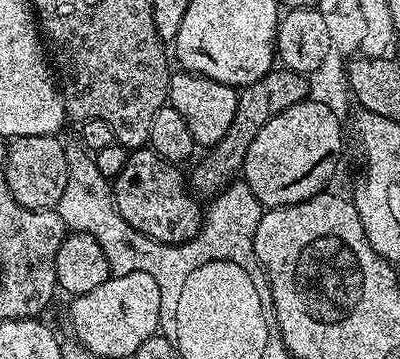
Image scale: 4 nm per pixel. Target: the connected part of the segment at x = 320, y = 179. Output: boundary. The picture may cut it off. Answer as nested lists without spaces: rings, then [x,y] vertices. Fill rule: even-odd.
[[[306,100],[295,104],[291,108],[287,108],[287,112],[279,112],[274,118],[265,122],[263,128],[259,128],[259,136],[255,136],[255,140],[251,140],[251,144],[247,148],[247,156],[245,157],[245,165],[243,167],[243,180],[251,188],[251,192],[262,207],[290,206],[296,202],[306,202],[308,198],[314,198],[316,194],[322,193],[322,191],[328,187],[325,185],[328,184],[329,177],[336,172],[337,161],[341,158],[341,122],[339,119],[341,119],[339,114],[332,111],[331,108],[327,108],[327,105],[312,100]]]

